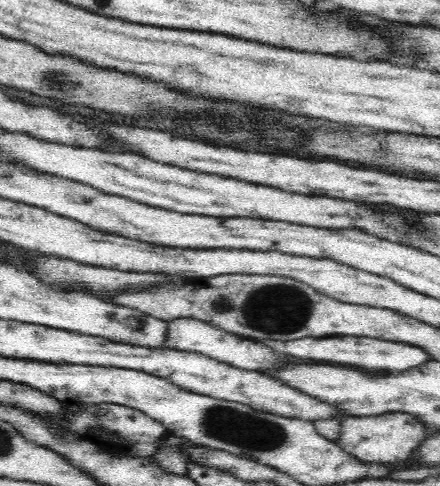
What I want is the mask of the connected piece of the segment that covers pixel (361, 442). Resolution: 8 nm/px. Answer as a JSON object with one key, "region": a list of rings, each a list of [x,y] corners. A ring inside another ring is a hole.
{"region":[[[385,413],[371,417],[348,417],[341,422],[336,445],[354,459],[368,465],[396,468],[413,456],[413,451],[424,440],[424,425],[406,413]]]}

